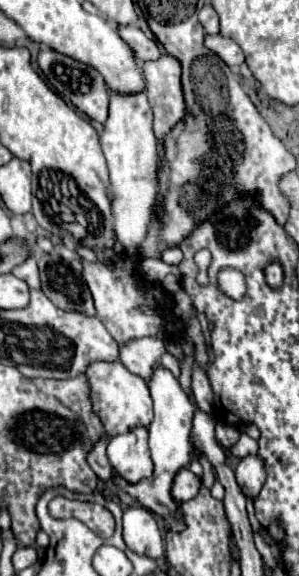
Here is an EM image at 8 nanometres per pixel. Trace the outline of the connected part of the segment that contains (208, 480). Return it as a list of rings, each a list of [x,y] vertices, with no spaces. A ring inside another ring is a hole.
[[[200,457],[198,459],[200,461],[200,465],[204,467],[204,477],[202,477],[202,483],[210,489],[212,485],[214,485],[214,481],[216,481],[216,475],[214,475],[214,469],[212,469],[212,465],[208,463],[208,459],[204,459],[204,457]]]

